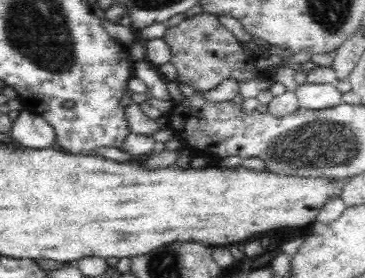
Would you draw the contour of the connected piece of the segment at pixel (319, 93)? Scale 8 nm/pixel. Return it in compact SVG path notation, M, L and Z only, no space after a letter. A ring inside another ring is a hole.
M306 82L297 86L295 95L302 109L324 110L343 103L342 92L338 91L333 84Z

